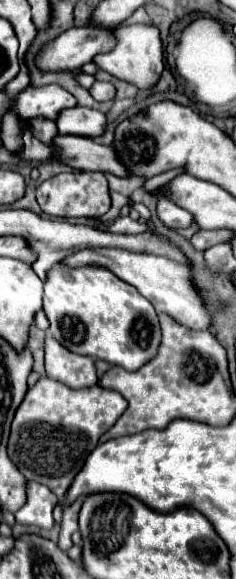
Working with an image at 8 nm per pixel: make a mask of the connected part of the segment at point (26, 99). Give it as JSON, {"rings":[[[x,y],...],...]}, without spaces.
{"rings":[[[50,84],[50,86],[42,86],[42,88],[28,86],[16,98],[16,114],[24,122],[28,122],[30,118],[36,118],[36,116],[56,120],[60,110],[72,108],[72,106],[76,106],[74,96],[68,90],[60,88],[58,84]]]}

